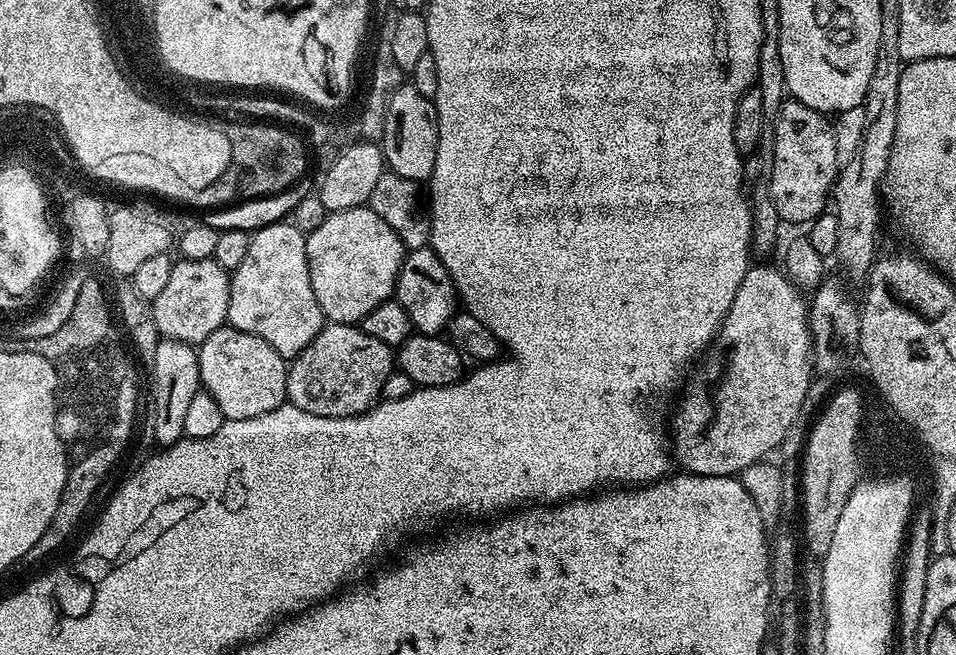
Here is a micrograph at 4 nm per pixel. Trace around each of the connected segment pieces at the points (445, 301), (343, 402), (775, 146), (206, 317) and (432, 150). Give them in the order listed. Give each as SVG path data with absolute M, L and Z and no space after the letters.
M430 246L411 249L405 255L396 279L394 298L402 310L406 310L413 329L422 336L440 336L458 311L456 284L450 278L446 266L442 266L442 258L438 258Z
M325 323L314 342L291 361L287 399L319 416L360 416L381 399L380 391L394 372L394 352L354 324Z
M791 98L785 99L774 126L770 175L766 180L767 195L774 202L781 221L785 225L811 225L812 221L819 218L829 207L837 175L838 161L833 121L825 113L814 110L802 102Z
M177 259L162 294L151 301L156 329L161 337L199 346L214 330L225 327L230 302L230 276L216 260Z
M405 82L394 89L388 97L384 115L382 147L387 171L402 178L427 182L434 170L434 157L438 155L438 114L435 99L426 94L418 94L411 82Z

